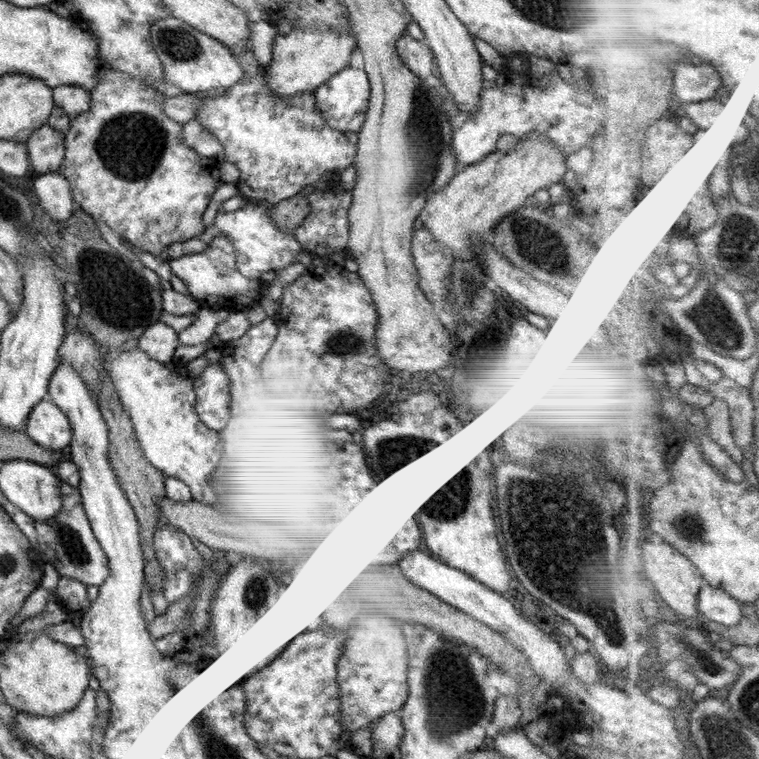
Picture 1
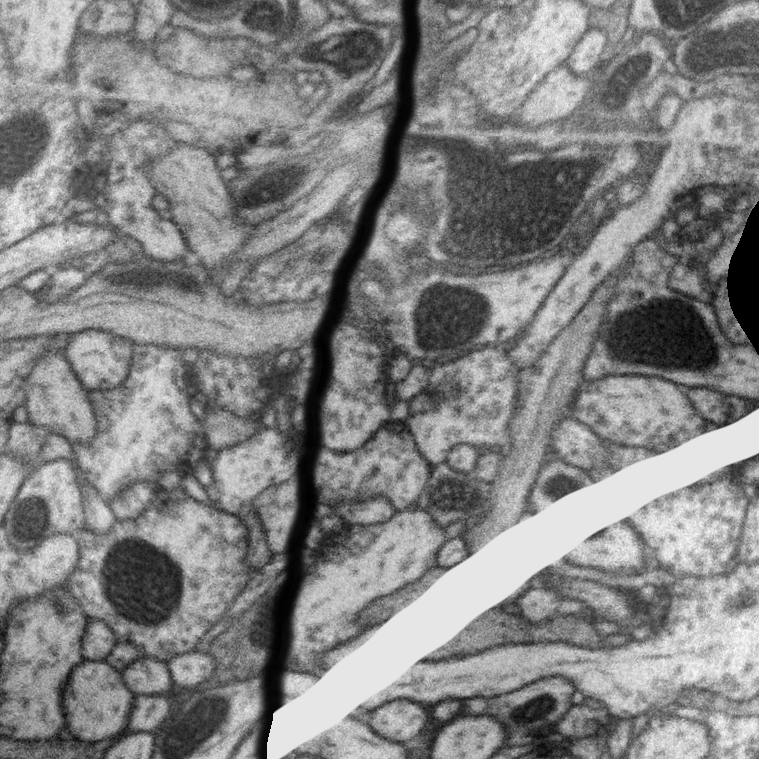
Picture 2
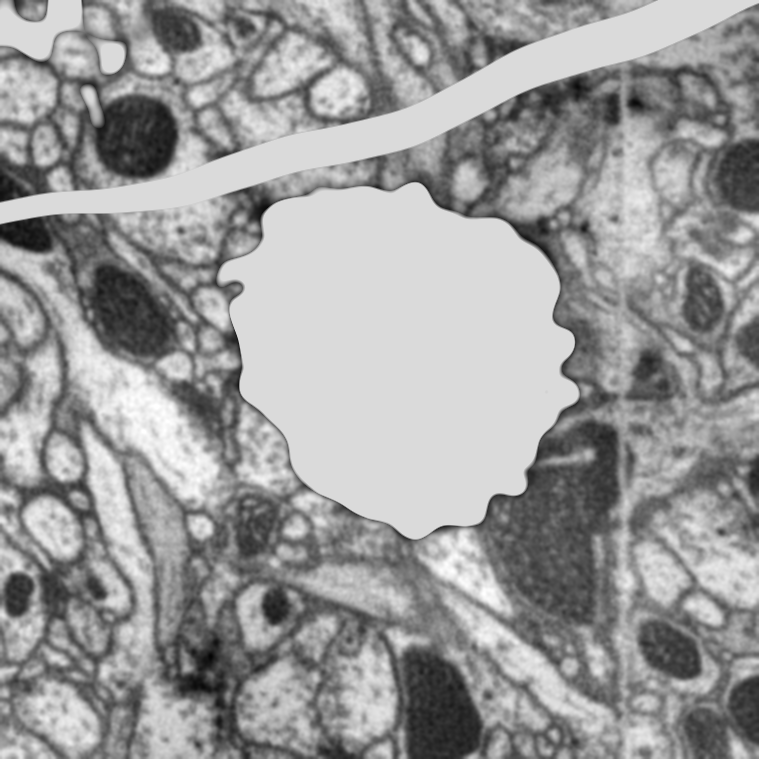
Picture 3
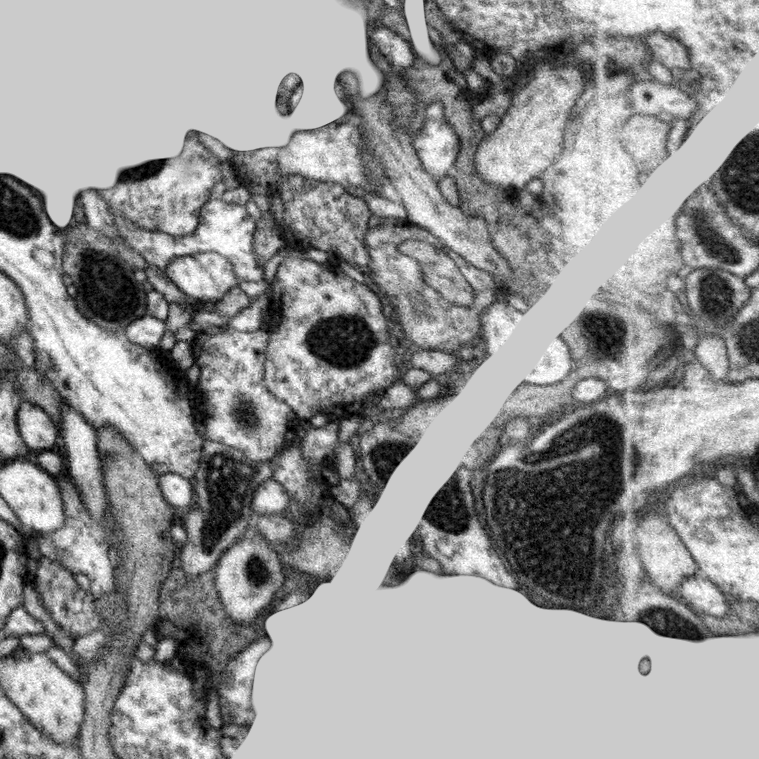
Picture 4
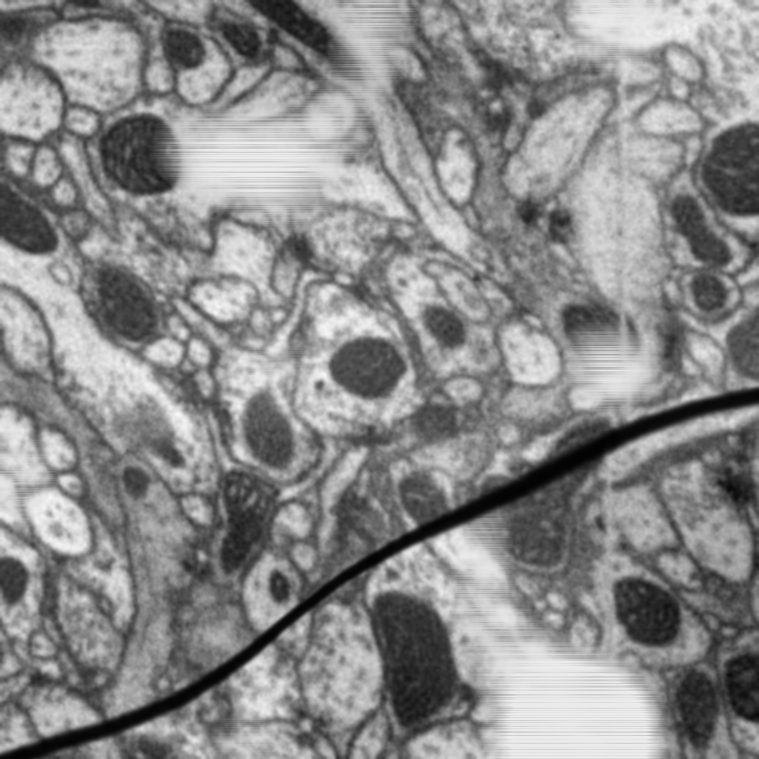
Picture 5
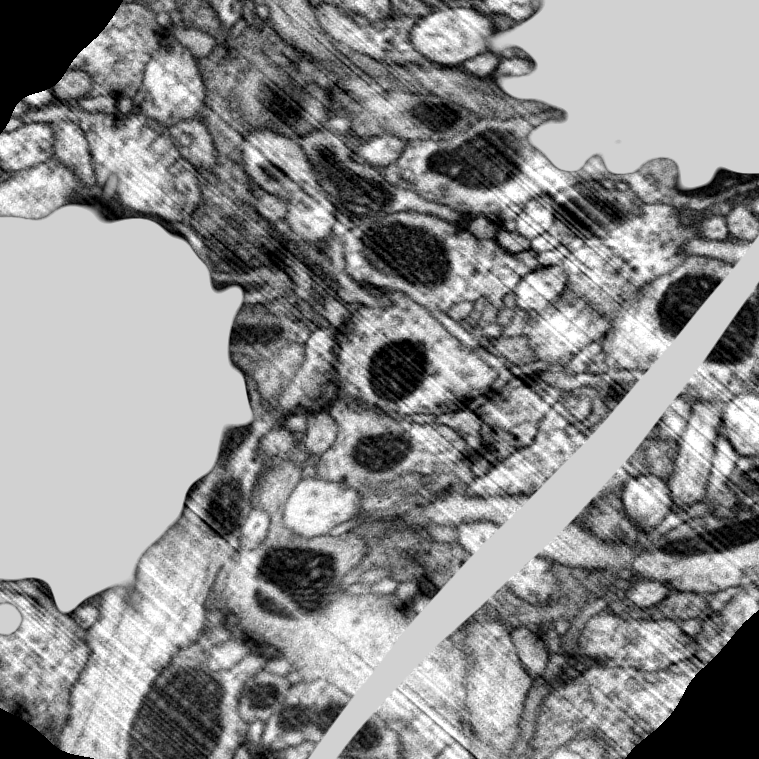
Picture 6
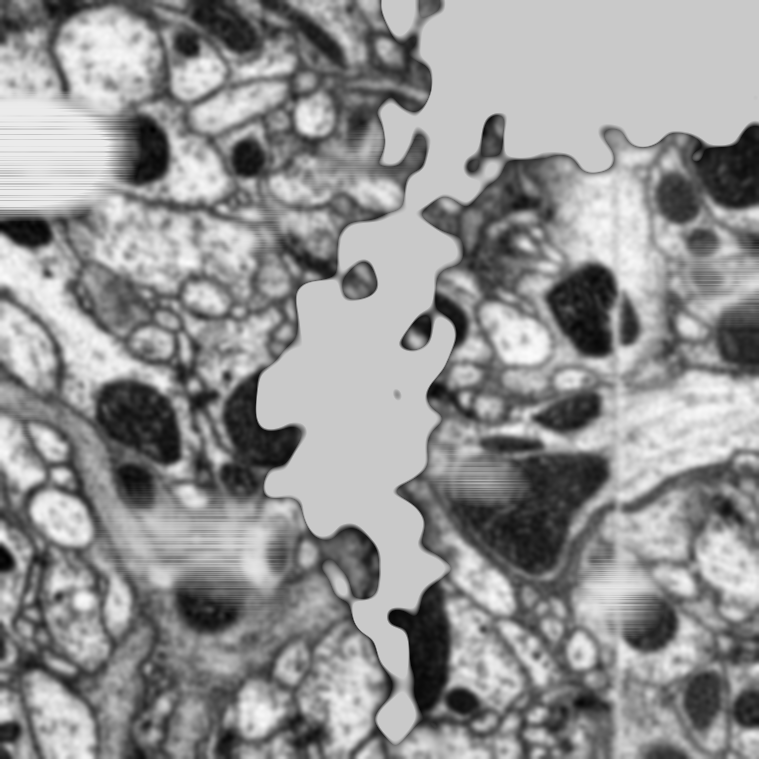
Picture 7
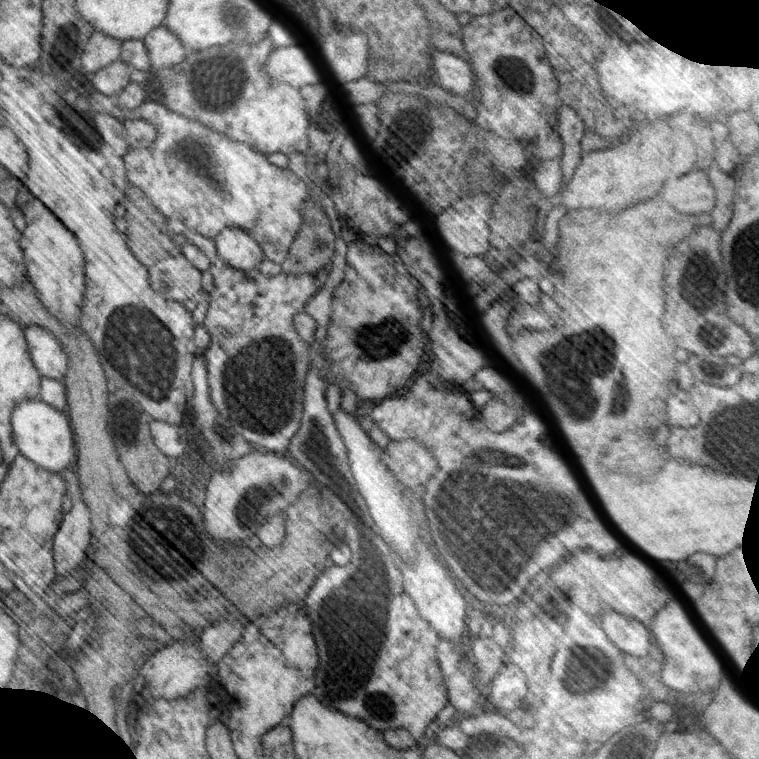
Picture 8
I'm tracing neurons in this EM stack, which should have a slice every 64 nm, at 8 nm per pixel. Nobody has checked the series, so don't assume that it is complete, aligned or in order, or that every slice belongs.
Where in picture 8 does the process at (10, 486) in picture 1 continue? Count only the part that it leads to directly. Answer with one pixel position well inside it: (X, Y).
(45, 436)

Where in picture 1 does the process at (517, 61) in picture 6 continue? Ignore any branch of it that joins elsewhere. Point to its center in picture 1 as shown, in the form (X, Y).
(51, 428)

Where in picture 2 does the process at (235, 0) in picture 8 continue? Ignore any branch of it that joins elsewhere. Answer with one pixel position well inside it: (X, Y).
(44, 640)

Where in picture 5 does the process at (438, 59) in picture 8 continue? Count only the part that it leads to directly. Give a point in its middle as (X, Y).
(409, 66)

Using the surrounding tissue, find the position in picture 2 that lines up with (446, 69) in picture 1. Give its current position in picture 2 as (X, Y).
(82, 251)

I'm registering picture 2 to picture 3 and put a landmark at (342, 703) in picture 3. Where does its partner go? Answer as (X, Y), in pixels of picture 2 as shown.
(663, 434)

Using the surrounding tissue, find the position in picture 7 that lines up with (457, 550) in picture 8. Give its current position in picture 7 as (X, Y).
(489, 536)

